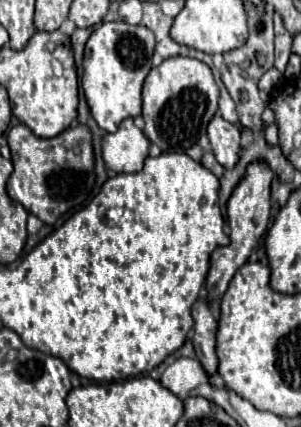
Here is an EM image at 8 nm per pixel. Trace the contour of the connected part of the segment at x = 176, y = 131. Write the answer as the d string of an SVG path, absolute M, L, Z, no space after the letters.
M169 57L159 67L153 67L143 83L143 113L145 135L161 151L187 151L205 135L207 123L217 111L219 87L211 69L191 57Z

